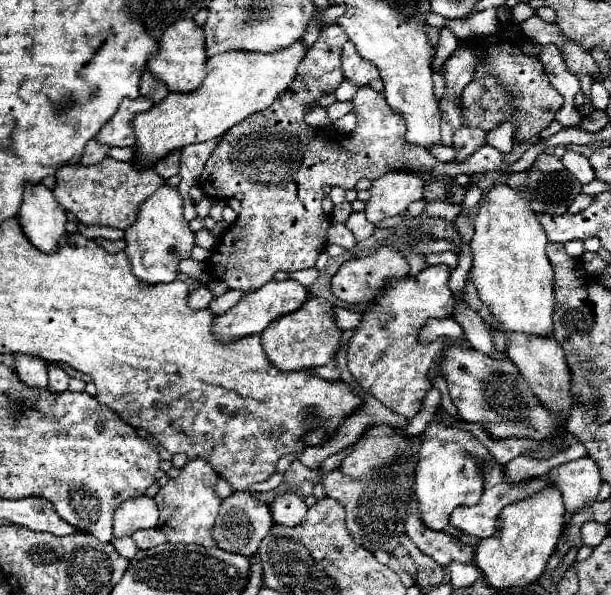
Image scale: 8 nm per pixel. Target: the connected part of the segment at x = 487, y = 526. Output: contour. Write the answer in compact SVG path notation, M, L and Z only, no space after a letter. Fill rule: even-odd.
M497 462L485 464L483 472L485 472L485 492L483 492L481 500L479 500L475 506L469 506L469 508L455 508L455 512L451 514L451 524L449 524L449 526L453 526L453 528L461 530L463 534L475 536L475 538L479 538L479 540L489 538L489 536L495 534L497 516L501 514L501 510L503 510L507 504L517 502L517 500L521 500L521 498L525 498L525 496L531 496L531 494L535 494L535 492L539 492L541 488L547 486L547 482L545 482L545 480L539 480L539 478L527 480L527 482L519 482L519 484L513 484L513 486L507 486L507 484L503 484L503 466L499 466Z

